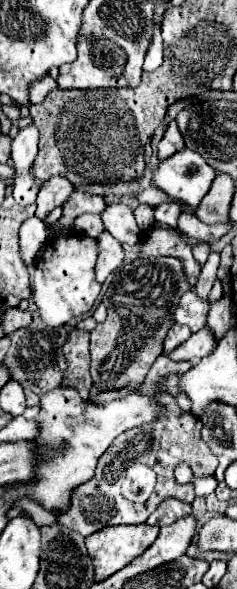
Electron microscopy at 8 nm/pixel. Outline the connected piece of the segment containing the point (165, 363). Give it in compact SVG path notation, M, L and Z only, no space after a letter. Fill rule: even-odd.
M162 353L152 365L152 371L146 375L144 383L152 383L152 379L160 379L160 375L168 375L172 371L188 371L190 367L192 367L190 361L172 361L166 353Z

